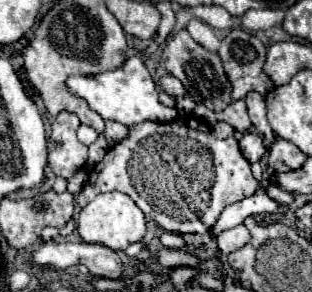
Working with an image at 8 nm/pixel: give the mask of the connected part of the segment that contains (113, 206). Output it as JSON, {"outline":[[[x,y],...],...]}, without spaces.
{"outline":[[[100,193],[92,199],[78,217],[78,233],[86,243],[100,243],[114,251],[124,251],[130,243],[138,243],[146,235],[146,217],[138,205],[124,193]]]}

